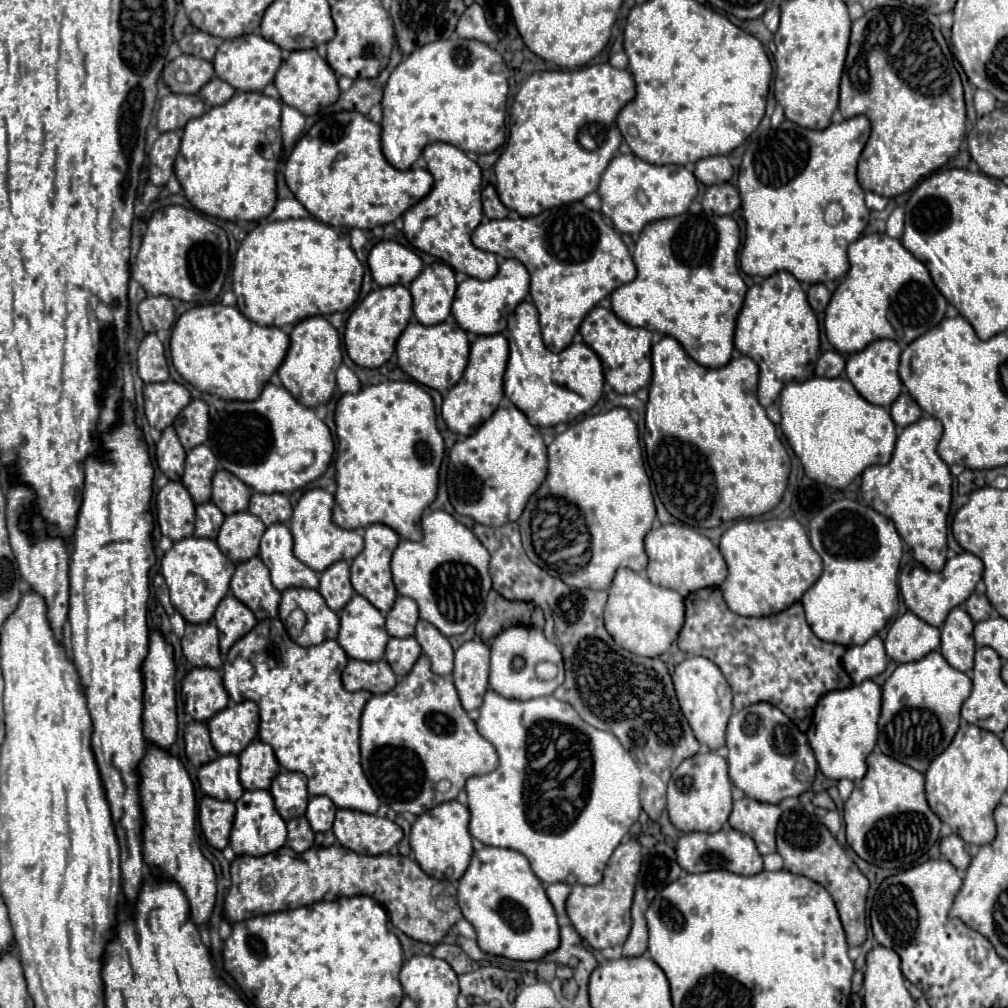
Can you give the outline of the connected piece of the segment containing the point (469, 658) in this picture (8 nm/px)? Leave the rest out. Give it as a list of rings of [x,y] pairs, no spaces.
[[[480,639],[466,641],[454,655],[452,677],[466,711],[482,705],[482,697],[488,689],[488,665],[490,649]]]

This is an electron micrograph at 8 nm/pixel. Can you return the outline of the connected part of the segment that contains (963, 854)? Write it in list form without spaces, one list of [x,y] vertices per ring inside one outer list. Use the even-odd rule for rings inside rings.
[[[952,833],[950,837],[944,837],[940,841],[940,853],[956,867],[956,869],[966,869],[970,863],[970,855],[966,851],[966,843]]]

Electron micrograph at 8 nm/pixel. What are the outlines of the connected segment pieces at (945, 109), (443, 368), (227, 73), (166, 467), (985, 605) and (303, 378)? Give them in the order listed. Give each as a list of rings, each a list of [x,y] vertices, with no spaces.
[[[878,7],[856,19],[840,83],[840,113],[844,117],[866,115],[872,123],[870,139],[858,161],[858,181],[864,191],[896,197],[946,165],[966,137],[966,105],[960,75],[942,33],[912,7]]]
[[[408,323],[404,333],[396,343],[396,355],[400,369],[410,375],[414,381],[436,389],[440,393],[448,391],[462,377],[468,363],[468,337],[456,323],[438,323],[432,327],[420,323]]]
[[[254,33],[236,37],[236,39],[226,39],[218,47],[216,57],[212,61],[216,77],[220,77],[222,81],[230,83],[238,91],[262,91],[268,83],[272,83],[280,63],[282,63],[280,47],[276,43],[266,41],[260,35],[254,35]]]
[[[166,427],[160,435],[160,441],[156,443],[156,463],[160,471],[168,479],[180,481],[184,471],[184,457],[186,457],[186,451],[180,445],[174,427]]]
[[[972,593],[968,597],[968,601],[964,603],[964,609],[968,611],[968,615],[972,617],[974,623],[978,623],[982,619],[988,619],[992,615],[992,605],[988,603],[986,595],[980,595],[980,593]]]
[[[316,315],[294,325],[290,333],[290,349],[278,369],[282,385],[294,395],[304,407],[316,407],[326,403],[336,387],[336,369],[342,365],[340,337],[338,331],[328,323],[328,319]]]

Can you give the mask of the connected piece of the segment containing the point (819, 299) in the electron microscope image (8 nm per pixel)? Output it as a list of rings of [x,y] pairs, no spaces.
[[[778,271],[764,279],[760,285],[748,289],[744,307],[736,321],[734,347],[754,359],[760,367],[760,383],[758,383],[758,401],[762,407],[772,405],[786,383],[806,381],[814,377],[814,363],[818,359],[820,349],[820,327],[814,315],[822,313],[830,301],[830,291],[822,285],[810,285],[808,299],[798,279],[788,271]]]

